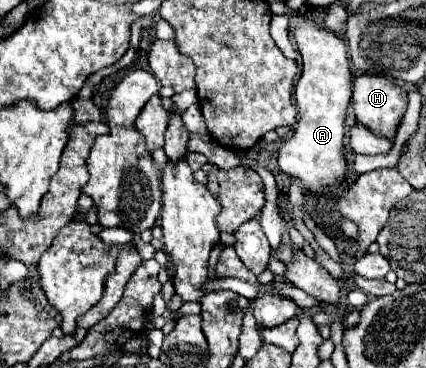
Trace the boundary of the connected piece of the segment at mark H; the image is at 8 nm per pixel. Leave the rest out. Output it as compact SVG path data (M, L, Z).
M357 74L353 78L353 108L355 108L357 120L365 124L371 132L393 138L407 110L407 92L389 78L373 76L373 74Z

